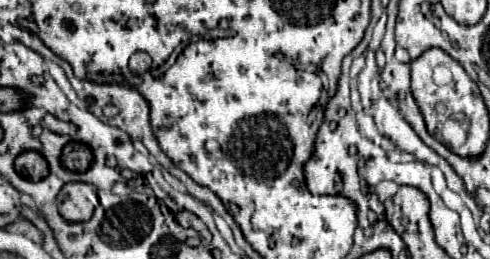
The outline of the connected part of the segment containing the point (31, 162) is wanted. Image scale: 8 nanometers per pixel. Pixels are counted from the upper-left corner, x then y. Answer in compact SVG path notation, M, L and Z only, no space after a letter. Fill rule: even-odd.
M22 152L16 158L16 172L22 174L22 178L34 180L34 182L38 182L50 174L48 162L40 152Z

